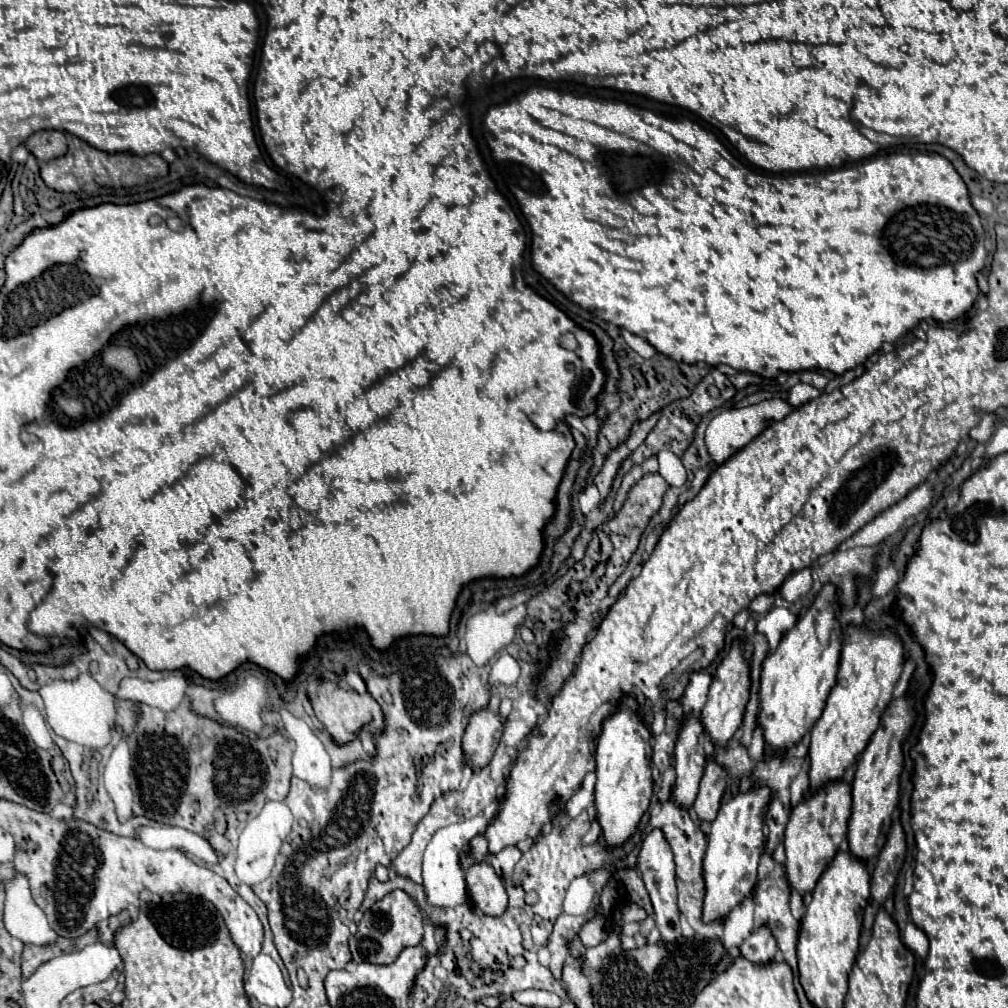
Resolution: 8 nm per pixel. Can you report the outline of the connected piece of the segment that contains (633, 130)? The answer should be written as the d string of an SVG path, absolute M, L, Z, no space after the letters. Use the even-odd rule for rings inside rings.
M530 87L502 105L486 111L482 131L492 151L498 173L508 183L516 197L522 215L532 229L531 260L536 273L552 283L564 297L592 315L646 339L658 353L684 363L704 361L708 365L730 365L736 371L752 371L766 379L788 371L826 369L842 375L848 369L864 363L882 343L894 343L900 335L914 329L922 319L948 323L964 315L978 297L976 273L984 267L984 229L980 215L970 203L968 189L952 163L938 153L900 153L888 157L872 157L852 167L824 169L814 173L756 173L740 163L722 141L700 127L692 119L668 119L648 109L640 109L622 101L594 99L578 93L558 91L552 87ZM604 153L612 155L646 155L662 159L666 171L658 183L650 183L626 195L618 195L612 187L612 173L604 161Z

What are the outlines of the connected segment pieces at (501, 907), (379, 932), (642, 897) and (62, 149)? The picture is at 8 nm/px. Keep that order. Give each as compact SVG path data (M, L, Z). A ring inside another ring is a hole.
M480 861L468 867L466 873L468 895L472 903L484 915L502 915L508 907L508 895L504 891L502 879L496 875L494 867Z
M396 889L388 893L384 899L376 901L362 917L358 923L358 931L350 937L350 951L352 951L352 961L362 963L392 963L402 949L414 947L422 941L424 933L424 917L416 901L402 889Z
M626 869L622 873L622 883L630 895L630 899L640 905L642 909L648 911L648 915L652 915L652 903L650 903L650 897L648 897L648 891L644 889L644 883L642 883L642 877L636 869Z
M36 131L24 145L42 163L62 157L68 151L68 141L62 131Z

